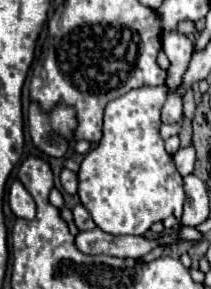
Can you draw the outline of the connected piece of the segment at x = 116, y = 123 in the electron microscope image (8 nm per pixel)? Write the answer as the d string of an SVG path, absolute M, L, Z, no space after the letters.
M166 86L158 88L138 88L110 100L104 108L102 138L96 148L90 148L78 170L78 196L82 206L90 212L94 224L114 236L132 234L144 236L154 222L162 222L168 216L182 216L182 206L186 200L182 188L182 176L178 174L172 156L164 150L164 140L160 136L160 110L166 102Z

